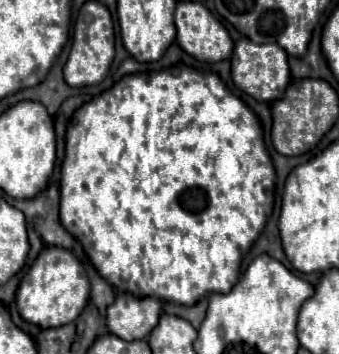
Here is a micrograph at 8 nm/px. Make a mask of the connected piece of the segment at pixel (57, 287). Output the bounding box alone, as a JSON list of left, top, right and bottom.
[16,245,90,329]

